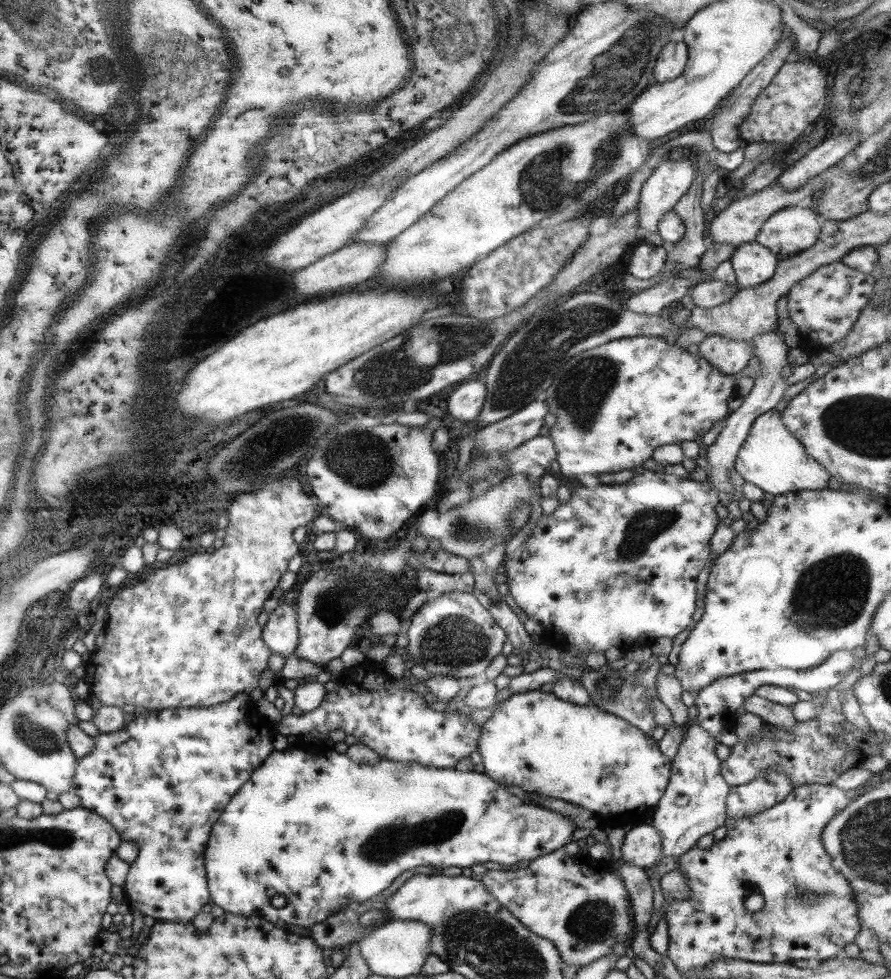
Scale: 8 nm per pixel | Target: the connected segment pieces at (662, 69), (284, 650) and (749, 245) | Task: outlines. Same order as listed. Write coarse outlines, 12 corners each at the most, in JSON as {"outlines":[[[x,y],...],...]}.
{"outlines":[[[677,37],[659,52],[653,80],[676,79],[687,59],[685,43]],[[279,603],[261,636],[272,653],[291,654],[298,637],[296,613]],[[754,240],[730,256],[736,288],[774,275],[777,261]]]}

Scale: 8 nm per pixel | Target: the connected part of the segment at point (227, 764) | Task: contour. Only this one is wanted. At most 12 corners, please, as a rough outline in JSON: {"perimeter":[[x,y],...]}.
{"perimeter":[[248,694],[99,733],[72,792],[130,908],[209,902],[211,824],[273,751]]}

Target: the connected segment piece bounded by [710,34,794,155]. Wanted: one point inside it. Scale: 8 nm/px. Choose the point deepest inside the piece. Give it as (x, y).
(724, 127)

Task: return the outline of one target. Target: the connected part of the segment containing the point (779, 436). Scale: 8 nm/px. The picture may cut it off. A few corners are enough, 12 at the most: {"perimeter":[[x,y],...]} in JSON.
{"perimeter":[[775,407],[753,420],[733,468],[774,496],[825,489],[829,474]]}

